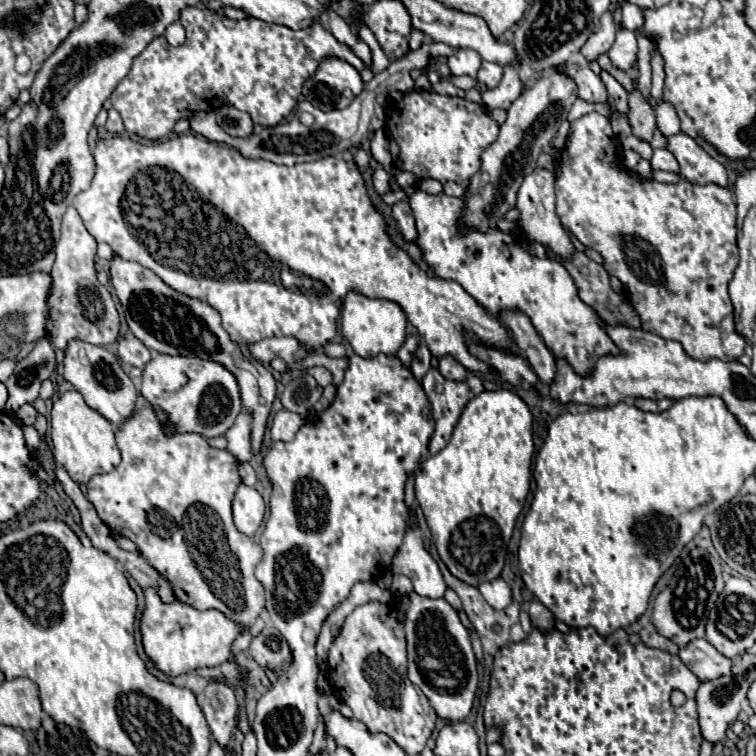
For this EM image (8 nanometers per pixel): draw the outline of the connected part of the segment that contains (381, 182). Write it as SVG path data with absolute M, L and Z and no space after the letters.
M378 166L378 168L374 170L374 174L372 174L372 186L374 186L374 190L376 190L378 194L388 192L388 180L390 180L390 174L388 174L382 166Z

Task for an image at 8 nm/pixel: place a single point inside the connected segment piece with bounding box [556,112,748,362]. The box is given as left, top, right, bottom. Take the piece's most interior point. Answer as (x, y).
(673, 246)

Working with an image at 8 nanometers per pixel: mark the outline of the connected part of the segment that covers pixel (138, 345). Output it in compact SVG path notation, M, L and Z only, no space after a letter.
M128 332L122 340L118 340L118 358L122 364L136 366L142 370L144 364L152 358L152 354L134 334Z

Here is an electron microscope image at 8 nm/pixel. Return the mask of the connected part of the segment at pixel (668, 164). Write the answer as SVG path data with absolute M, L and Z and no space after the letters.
M654 150L650 164L652 164L652 170L678 172L678 162L676 162L676 158L670 156L670 150Z

